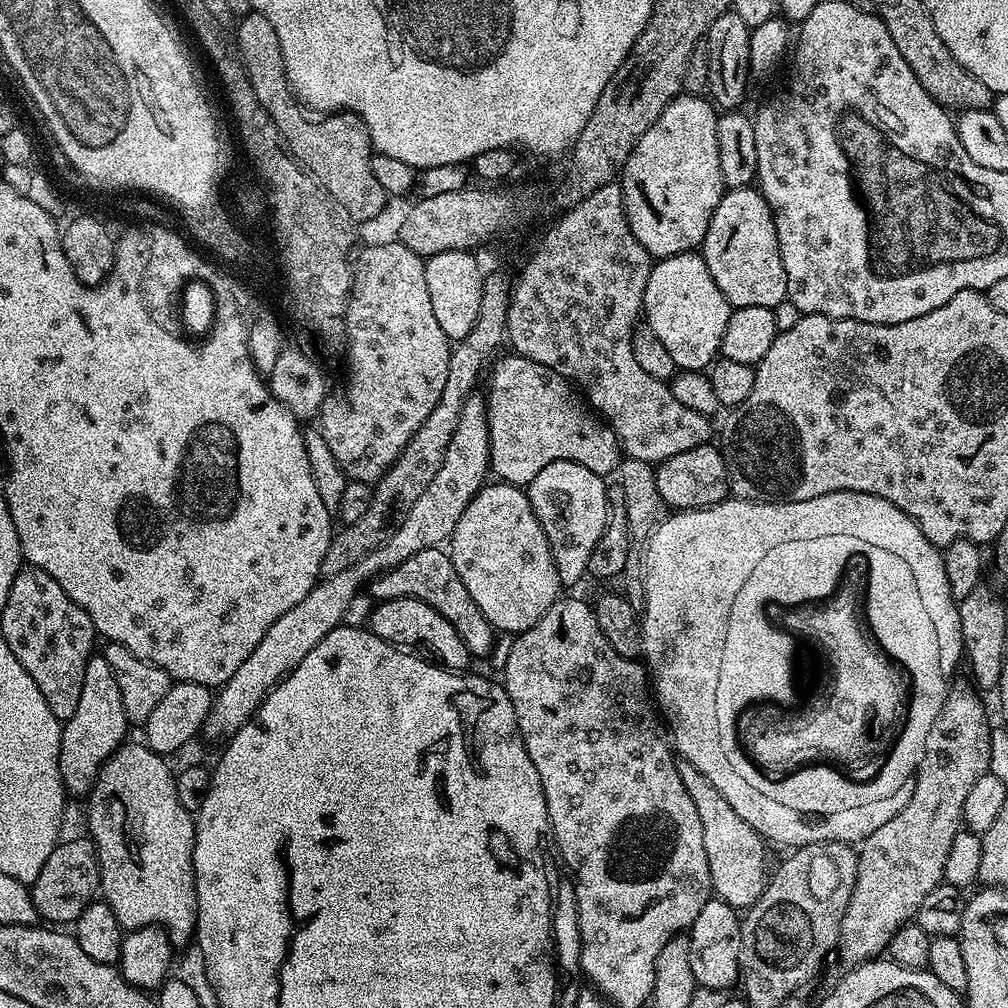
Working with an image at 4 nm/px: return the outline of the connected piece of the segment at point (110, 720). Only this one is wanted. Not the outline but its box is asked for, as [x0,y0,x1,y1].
[60,654,130,797]

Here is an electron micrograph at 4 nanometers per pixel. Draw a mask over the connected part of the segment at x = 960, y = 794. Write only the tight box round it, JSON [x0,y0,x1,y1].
[838,678,994,970]

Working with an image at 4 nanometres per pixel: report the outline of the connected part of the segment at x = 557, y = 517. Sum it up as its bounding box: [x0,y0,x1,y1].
[526,462,610,585]

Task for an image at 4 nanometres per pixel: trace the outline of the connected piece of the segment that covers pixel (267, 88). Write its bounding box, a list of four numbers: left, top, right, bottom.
[234,12,386,221]

